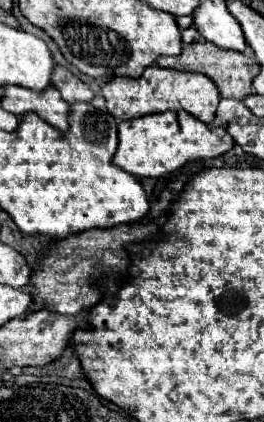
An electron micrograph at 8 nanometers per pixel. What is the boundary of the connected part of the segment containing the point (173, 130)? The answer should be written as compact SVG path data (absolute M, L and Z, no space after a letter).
M184 110L147 114L119 124L119 148L113 156L113 164L133 176L159 178L175 172L187 162L201 158L217 158L231 150L235 140L225 128L211 128Z

